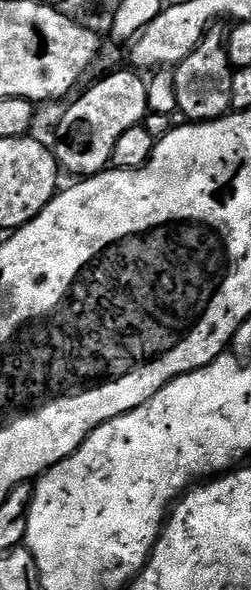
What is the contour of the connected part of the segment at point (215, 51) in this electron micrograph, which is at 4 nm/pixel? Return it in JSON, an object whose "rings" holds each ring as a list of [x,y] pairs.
{"rings":[[[215,23],[205,33],[205,38],[197,45],[195,51],[191,51],[191,55],[187,55],[187,59],[183,59],[175,66],[173,78],[175,79],[175,95],[177,96],[177,107],[180,116],[189,117],[190,122],[195,121],[214,121],[216,117],[223,117],[226,113],[233,109],[231,103],[231,75],[234,67],[227,59],[227,36],[226,26],[221,23]]]}

